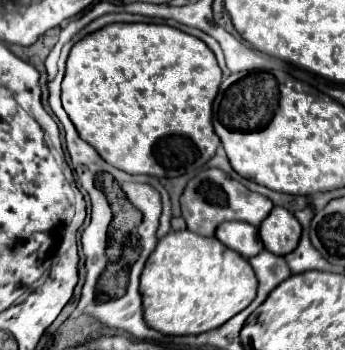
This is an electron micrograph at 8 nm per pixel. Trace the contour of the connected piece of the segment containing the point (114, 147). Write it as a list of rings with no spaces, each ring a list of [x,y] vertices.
[[[109,24],[97,32],[87,34],[71,48],[69,58],[67,58],[67,72],[63,78],[61,100],[63,100],[63,108],[69,116],[69,120],[79,130],[79,136],[87,144],[91,144],[105,162],[109,162],[111,166],[115,166],[123,172],[129,172],[129,174],[149,174],[149,176],[165,178],[165,176],[181,176],[181,174],[199,170],[215,154],[217,146],[221,144],[219,136],[215,134],[213,124],[211,124],[211,106],[217,96],[219,84],[221,84],[221,68],[215,60],[215,54],[199,38],[189,36],[189,34],[175,30],[171,26],[165,26],[165,24]]]

